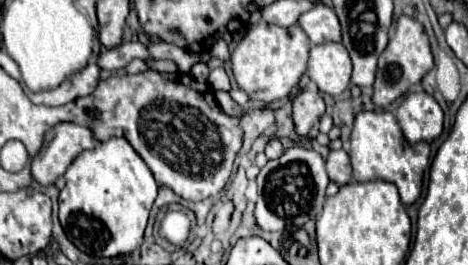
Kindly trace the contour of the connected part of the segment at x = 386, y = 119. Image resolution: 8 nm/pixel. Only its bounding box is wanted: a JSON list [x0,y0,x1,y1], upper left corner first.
[350,111,430,205]

